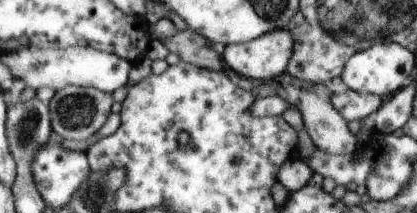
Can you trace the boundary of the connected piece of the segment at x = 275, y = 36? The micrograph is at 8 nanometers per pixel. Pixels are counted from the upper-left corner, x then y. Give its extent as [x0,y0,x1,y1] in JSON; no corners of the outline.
[223,29,295,83]

